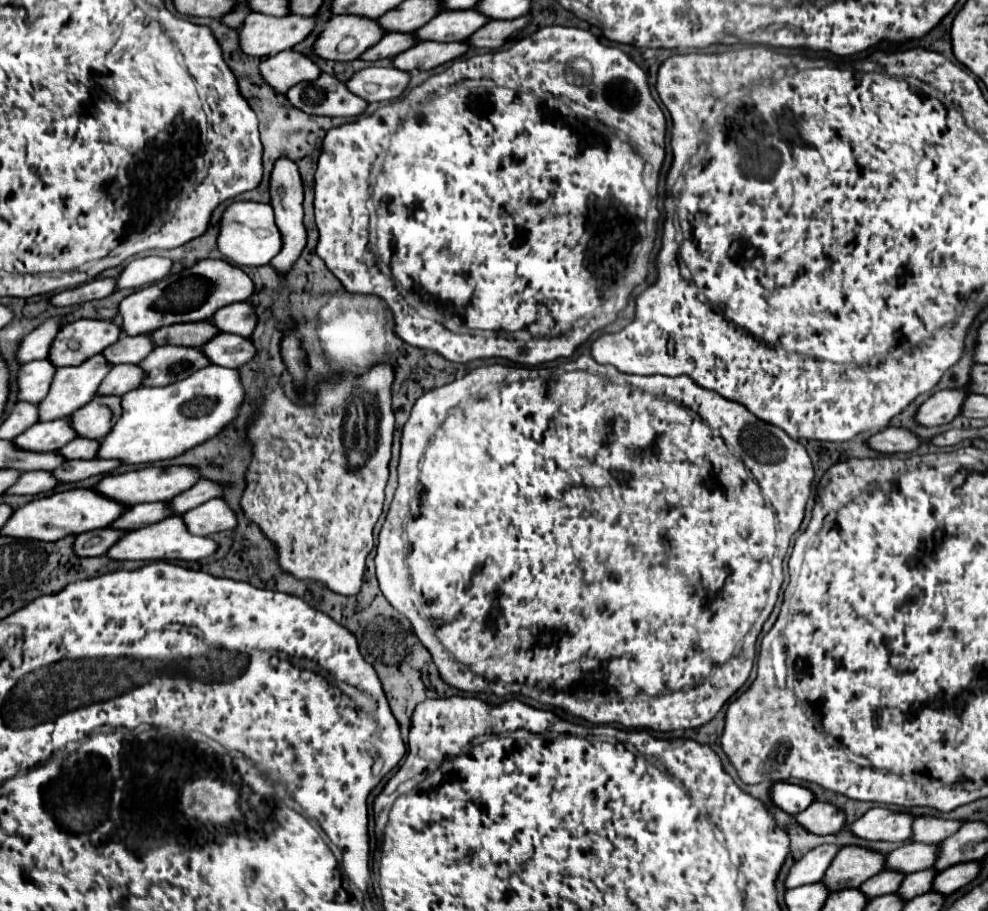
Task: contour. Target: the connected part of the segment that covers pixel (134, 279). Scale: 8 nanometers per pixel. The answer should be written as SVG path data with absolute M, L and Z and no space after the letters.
M141 257L133 259L117 277L115 291L121 289L141 289L161 281L171 271L171 261L163 257Z

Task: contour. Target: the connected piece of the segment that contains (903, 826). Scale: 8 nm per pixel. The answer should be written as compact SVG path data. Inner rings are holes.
M873 807L849 825L849 833L867 841L907 841L913 817L885 807Z

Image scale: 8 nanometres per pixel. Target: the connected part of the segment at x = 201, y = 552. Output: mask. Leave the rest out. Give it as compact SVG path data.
M167 517L165 521L147 525L143 529L135 529L125 533L125 537L121 537L105 555L111 559L137 559L137 561L199 561L203 557L209 557L217 551L217 543L209 537L197 537L191 535L183 523L181 517Z

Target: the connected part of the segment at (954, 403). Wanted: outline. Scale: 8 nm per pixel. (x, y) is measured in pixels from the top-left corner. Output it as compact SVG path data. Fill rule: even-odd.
M945 389L933 393L915 413L915 423L923 427L939 427L947 425L961 413L965 389Z

